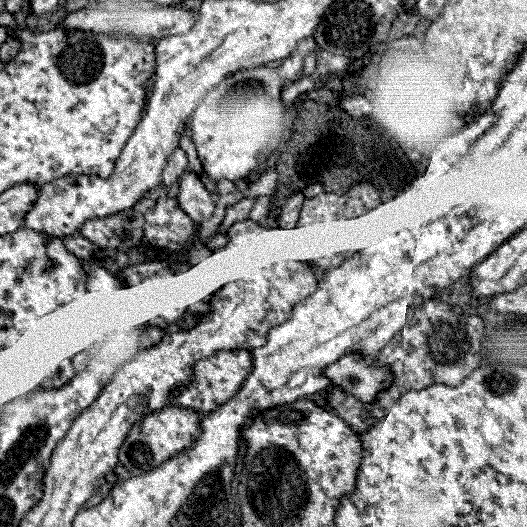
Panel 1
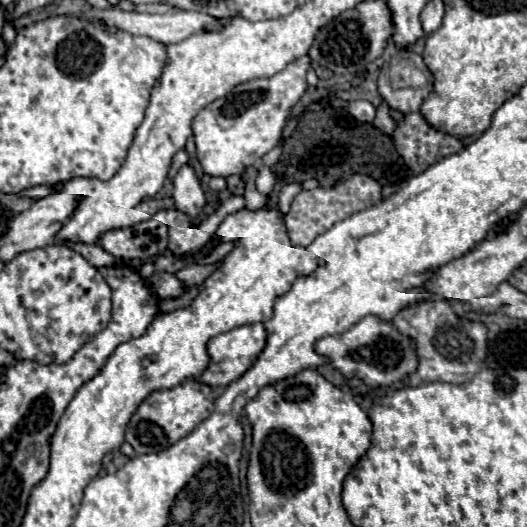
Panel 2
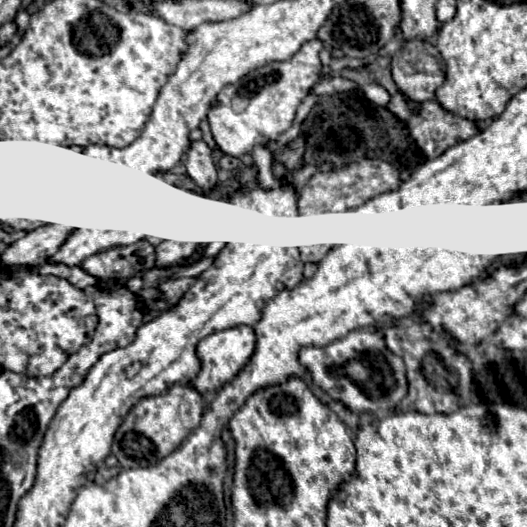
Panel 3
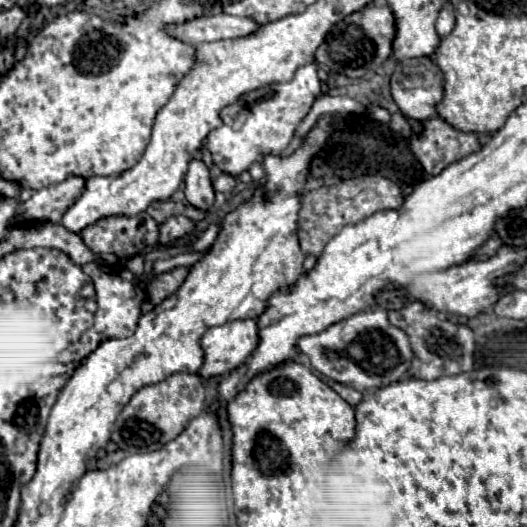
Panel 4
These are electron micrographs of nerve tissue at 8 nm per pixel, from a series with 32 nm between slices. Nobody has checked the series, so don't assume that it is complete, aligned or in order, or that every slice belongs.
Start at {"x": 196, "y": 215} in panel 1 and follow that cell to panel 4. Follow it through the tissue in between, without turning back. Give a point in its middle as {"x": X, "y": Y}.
{"x": 199, "y": 188}

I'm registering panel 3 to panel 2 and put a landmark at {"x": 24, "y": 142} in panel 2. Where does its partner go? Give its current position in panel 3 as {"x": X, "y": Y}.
{"x": 39, "y": 113}

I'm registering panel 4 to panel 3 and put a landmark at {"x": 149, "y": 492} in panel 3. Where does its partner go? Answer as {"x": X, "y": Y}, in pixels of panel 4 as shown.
{"x": 150, "y": 475}

